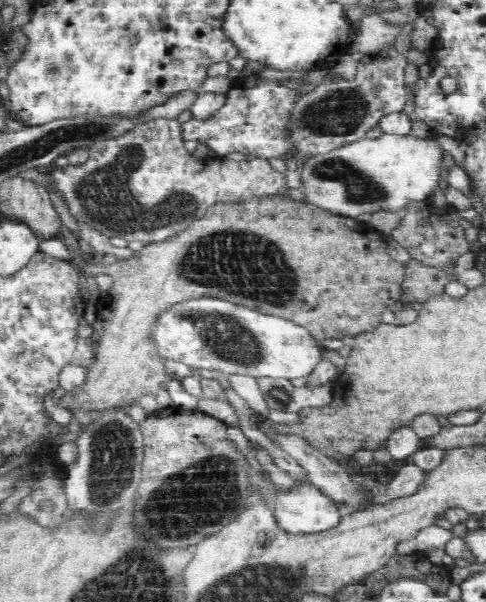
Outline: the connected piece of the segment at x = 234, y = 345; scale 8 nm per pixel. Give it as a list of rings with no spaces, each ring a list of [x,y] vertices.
[[[194,297],[192,301],[180,301],[168,312],[160,315],[156,325],[152,327],[152,336],[162,359],[180,361],[190,368],[214,370],[226,375],[236,374],[246,377],[272,377],[296,379],[306,377],[312,369],[320,363],[324,348],[317,343],[317,339],[308,333],[301,325],[284,321],[272,315],[258,313],[254,309],[246,309],[242,305],[232,305],[228,301],[216,297]]]

